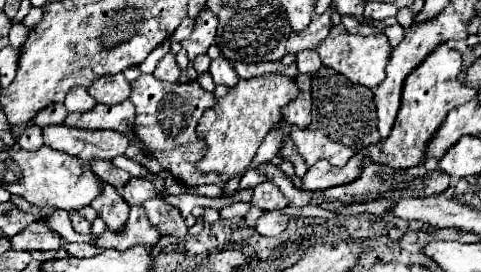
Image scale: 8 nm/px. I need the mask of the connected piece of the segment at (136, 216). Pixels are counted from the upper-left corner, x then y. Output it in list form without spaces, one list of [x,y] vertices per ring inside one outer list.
[[[132,207],[126,229],[120,233],[105,231],[98,237],[98,245],[124,251],[134,245],[150,245],[152,247],[158,243],[158,239],[160,239],[160,233],[156,231],[156,227],[152,227],[148,223],[144,209]]]

